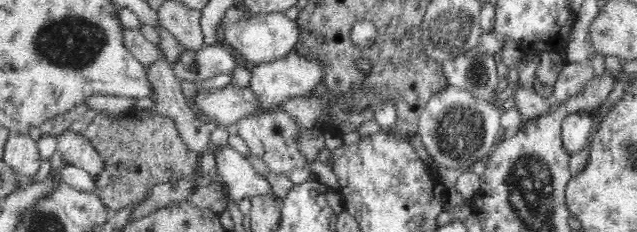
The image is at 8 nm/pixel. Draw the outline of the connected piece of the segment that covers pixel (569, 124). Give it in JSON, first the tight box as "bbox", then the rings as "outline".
{"bbox":[562,113,592,155],"outline":[[[590,113],[569,114],[562,123],[562,141],[569,155],[582,151],[588,145],[592,135],[592,117]]]}

